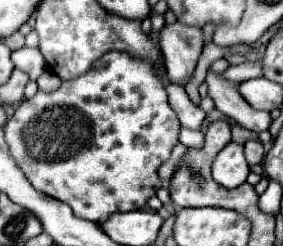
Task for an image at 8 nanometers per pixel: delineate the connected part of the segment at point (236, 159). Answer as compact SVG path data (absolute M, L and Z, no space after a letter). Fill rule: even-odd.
M229 142L213 162L213 178L223 188L237 188L245 182L249 174L249 164L243 154L243 146Z

